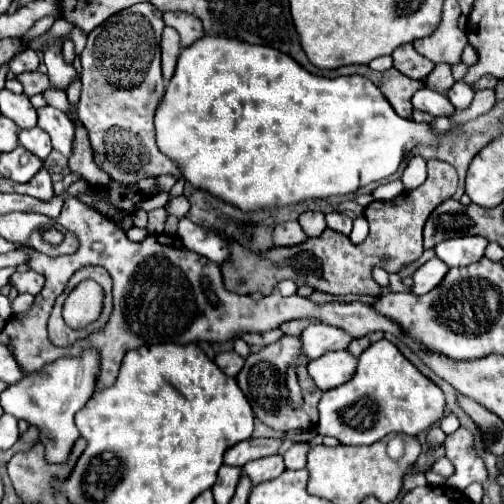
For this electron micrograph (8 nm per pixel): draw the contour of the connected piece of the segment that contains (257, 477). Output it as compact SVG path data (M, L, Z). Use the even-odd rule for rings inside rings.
M274 454L274 456L268 456L268 458L252 460L242 470L252 480L252 484L260 484L260 482L266 482L266 480L278 478L284 472L284 460L282 460L280 454Z

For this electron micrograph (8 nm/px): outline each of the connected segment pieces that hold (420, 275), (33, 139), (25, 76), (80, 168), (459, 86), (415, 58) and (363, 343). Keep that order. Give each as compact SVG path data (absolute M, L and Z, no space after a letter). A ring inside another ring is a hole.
M432 258L422 268L416 270L412 292L418 294L418 296L428 294L432 288L436 288L436 284L440 284L440 280L444 280L446 274L448 274L448 266L442 260Z
M34 126L32 130L20 130L18 138L20 138L20 144L26 150L30 150L32 154L36 154L40 160L46 160L48 154L52 152L50 136L42 128L38 128L38 126Z
M22 72L18 76L18 80L22 82L26 96L34 96L38 92L44 92L44 90L54 88L52 82L48 80L48 76L46 74L40 74L40 72Z
M84 126L75 128L72 156L70 156L70 170L82 174L94 186L96 184L104 186L110 180L110 176L106 172L102 172L94 162L92 146L90 146L88 133Z
M454 82L454 86L448 90L448 100L450 100L458 110L470 108L472 98L474 98L474 92L472 92L470 86L466 86L464 82Z
M402 44L394 50L394 68L404 72L406 76L412 76L416 80L426 80L426 76L432 72L434 64L428 62L424 56L420 56L412 44Z
M364 336L364 338L354 338L354 340L350 342L350 346L348 346L348 352L358 358L368 346L370 346L370 340L368 340L366 336Z

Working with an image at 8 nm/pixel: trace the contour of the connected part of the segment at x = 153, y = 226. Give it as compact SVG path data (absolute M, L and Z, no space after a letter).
M152 210L148 212L148 234L162 234L164 232L164 224L166 224L166 210Z

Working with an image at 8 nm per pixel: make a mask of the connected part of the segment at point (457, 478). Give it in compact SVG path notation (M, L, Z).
M458 428L450 436L446 436L444 448L446 448L446 456L452 460L456 468L454 476L448 478L446 486L454 490L464 490L472 482L484 484L484 480L488 478L488 472L486 472L484 462L474 452L472 434L468 430Z

